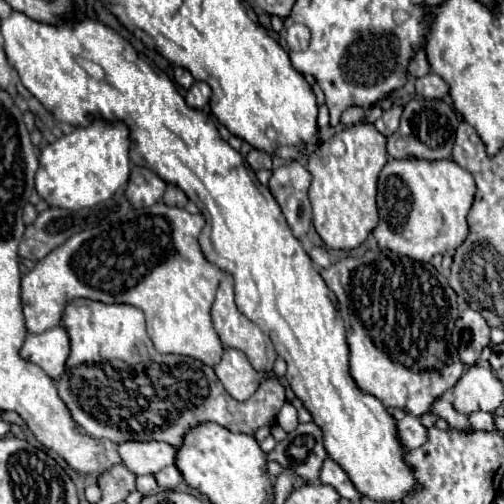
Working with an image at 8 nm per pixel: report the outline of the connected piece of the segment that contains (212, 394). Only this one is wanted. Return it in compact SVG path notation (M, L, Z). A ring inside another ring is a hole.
M73 299L65 305L63 313L63 329L69 333L71 339L71 353L65 363L65 375L69 377L67 383L59 383L59 395L69 407L75 423L85 429L87 435L97 439L109 439L113 443L121 441L165 441L173 447L183 443L183 435L189 427L201 421L215 421L227 427L233 433L247 433L253 435L259 427L271 427L277 421L277 413L287 401L285 387L277 377L267 377L261 381L257 393L247 401L235 401L221 381L217 379L213 367L197 361L191 357L165 357L165 365L157 359L157 351L147 335L145 317L141 309L133 305L105 305L101 301L89 299Z

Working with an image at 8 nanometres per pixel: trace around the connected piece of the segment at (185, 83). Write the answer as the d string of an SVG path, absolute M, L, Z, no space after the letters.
M175 67L175 81L177 81L183 89L189 89L189 87L195 83L193 75L191 75L187 69L183 69L183 67Z

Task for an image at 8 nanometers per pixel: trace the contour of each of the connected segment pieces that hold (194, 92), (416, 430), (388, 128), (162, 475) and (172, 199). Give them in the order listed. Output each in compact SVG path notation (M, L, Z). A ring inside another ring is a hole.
M197 81L185 95L187 105L195 109L203 109L209 103L209 97L211 97L211 89L207 83L201 83L201 81Z
M405 415L401 421L397 421L397 439L405 449L417 449L427 439L427 429L419 423L417 417Z
M393 105L391 109L383 111L383 115L375 121L375 127L383 133L383 135L393 135L397 129L399 129L399 119L401 119L401 113L403 109L399 105Z
M169 465L169 467L161 469L161 471L157 471L155 479L157 479L157 485L161 489L175 489L183 481L183 477L181 477L181 473L179 473L179 469L175 465Z
M167 185L167 191L165 191L165 195L163 195L163 203L175 205L175 207L185 207L187 201L189 201L189 199L185 197L185 193L183 193L177 185Z

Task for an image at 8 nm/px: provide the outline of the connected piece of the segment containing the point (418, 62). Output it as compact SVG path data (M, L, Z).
M417 49L409 61L409 73L413 77L421 77L425 73L429 73L429 61L425 57L425 51L423 49Z

